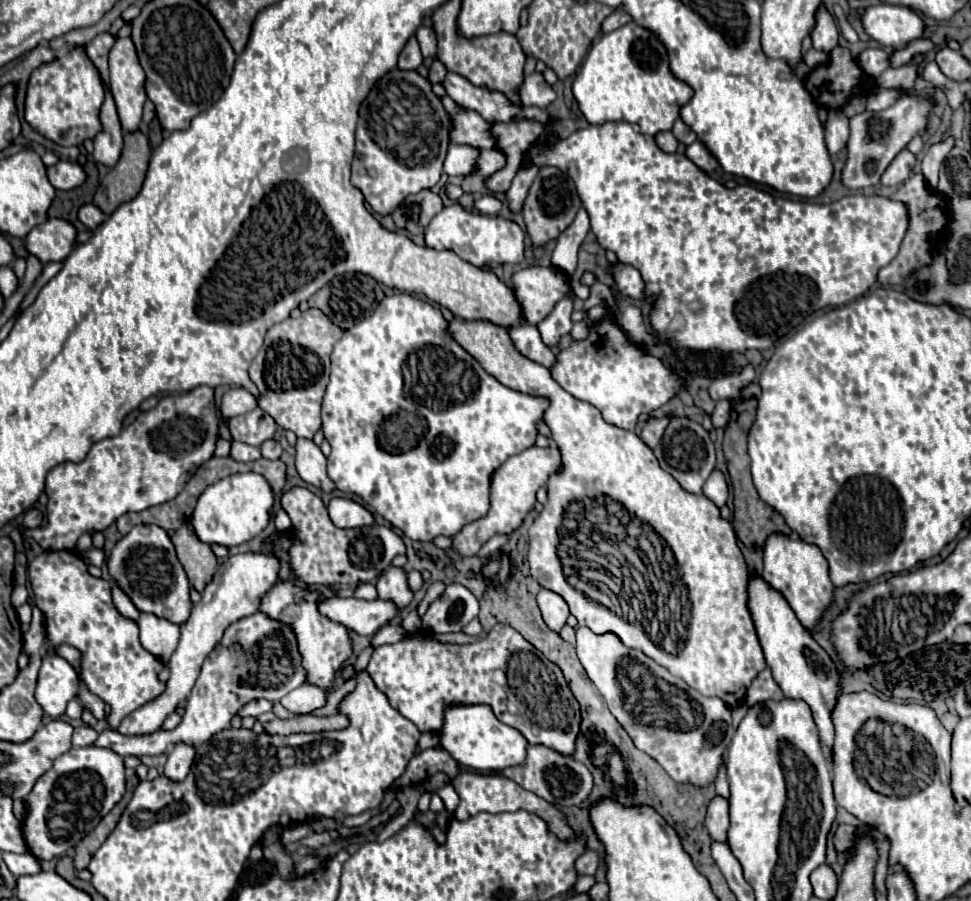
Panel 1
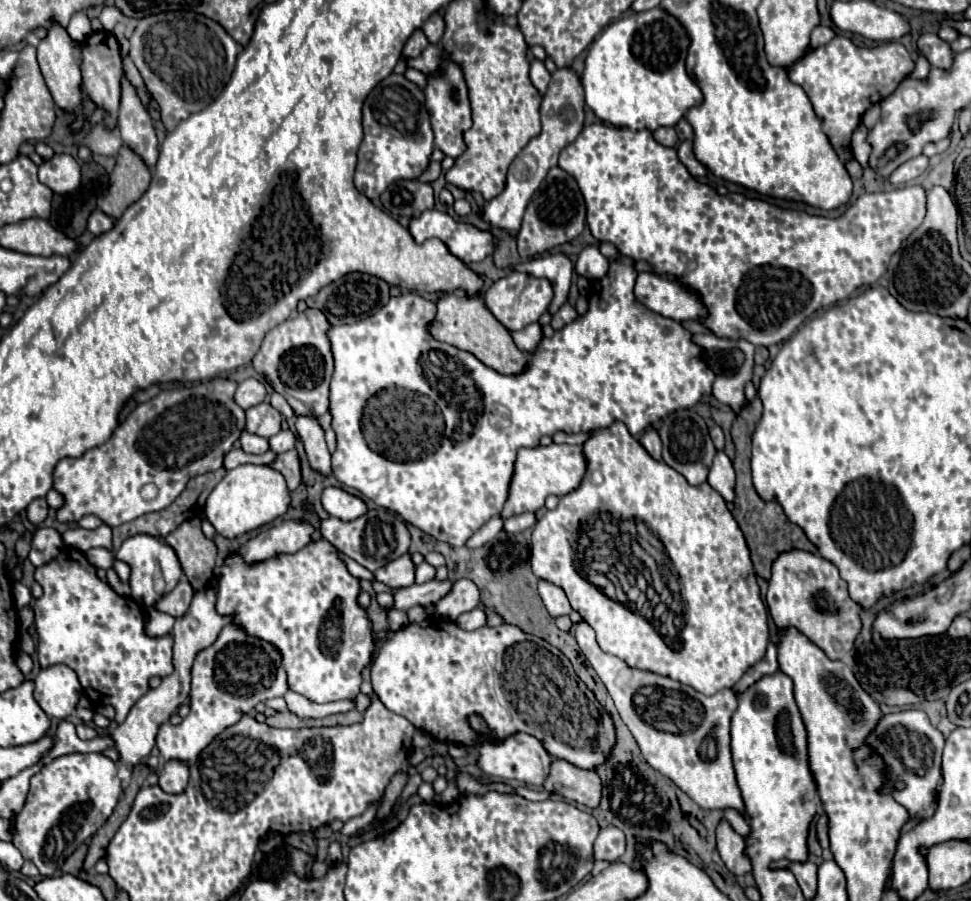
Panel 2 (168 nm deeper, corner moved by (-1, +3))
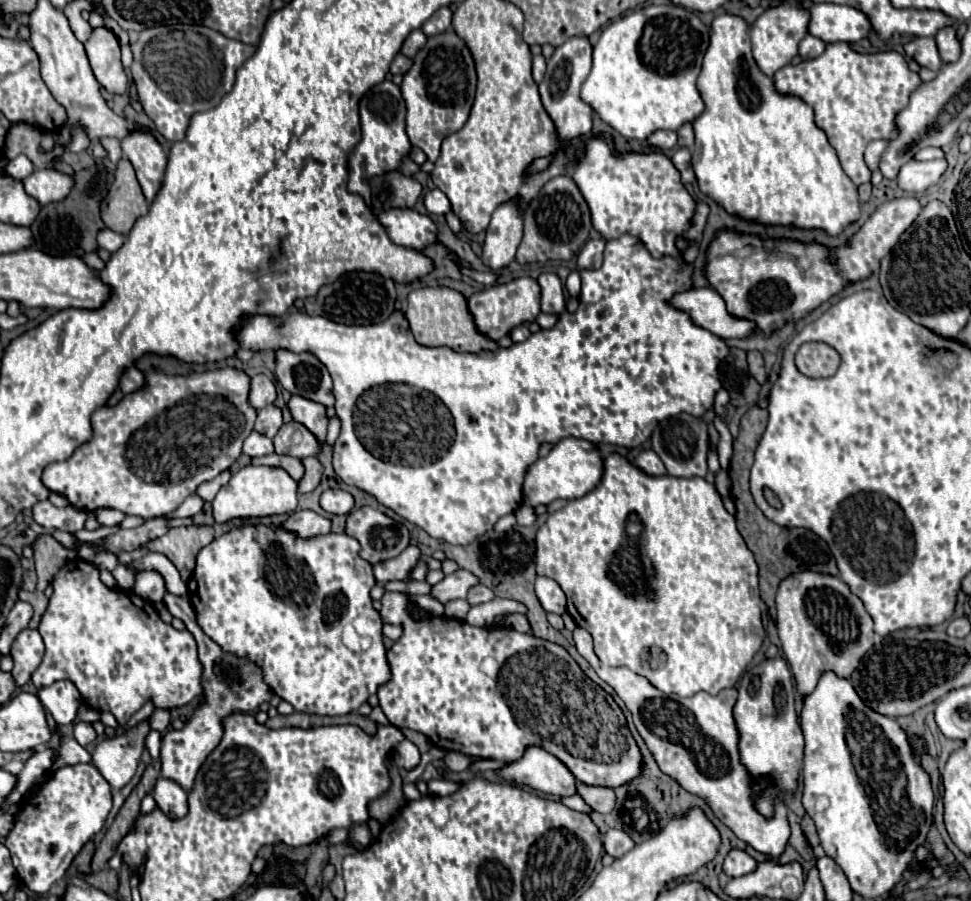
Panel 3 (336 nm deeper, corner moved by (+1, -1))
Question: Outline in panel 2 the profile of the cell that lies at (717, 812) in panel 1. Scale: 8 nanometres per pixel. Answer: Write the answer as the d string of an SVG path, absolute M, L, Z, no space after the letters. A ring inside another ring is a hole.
M727 819L719 821L715 835L717 835L717 851L719 851L725 867L733 875L749 873L751 865L749 865L749 859L743 855L745 841L743 841L743 837L739 837L739 833L735 833L735 829L731 829L731 825L727 825Z

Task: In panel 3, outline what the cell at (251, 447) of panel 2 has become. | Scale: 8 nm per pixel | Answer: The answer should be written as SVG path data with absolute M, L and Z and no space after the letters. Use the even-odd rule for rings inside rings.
M253 431L245 443L243 443L243 453L249 457L261 457L261 455L269 455L273 453L273 441L257 431Z

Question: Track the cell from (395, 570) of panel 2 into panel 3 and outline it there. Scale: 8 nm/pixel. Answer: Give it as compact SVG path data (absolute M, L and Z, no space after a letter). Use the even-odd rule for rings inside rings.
M409 545L405 551L401 551L397 557L389 559L389 561L379 561L377 565L373 565L373 573L375 579L379 583L387 583L387 581L403 581L409 577L411 569L417 565L419 561L419 547L417 545Z

